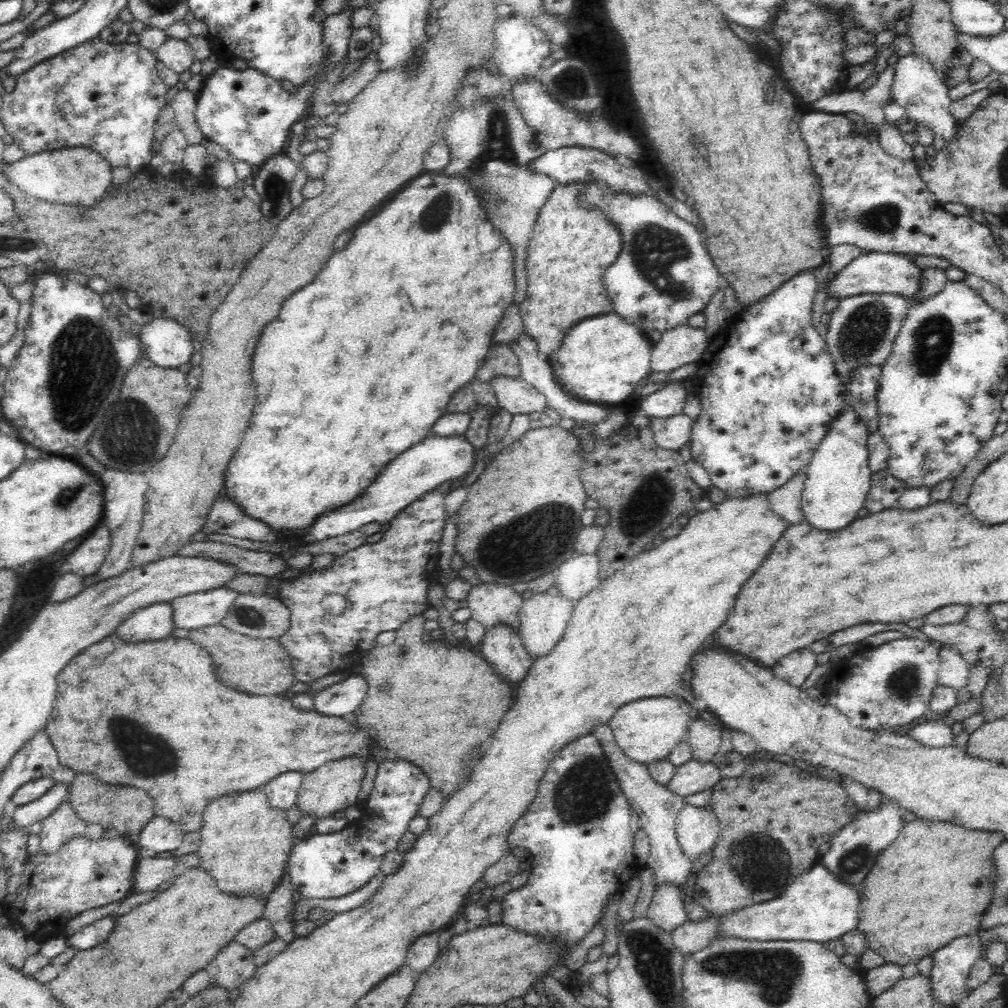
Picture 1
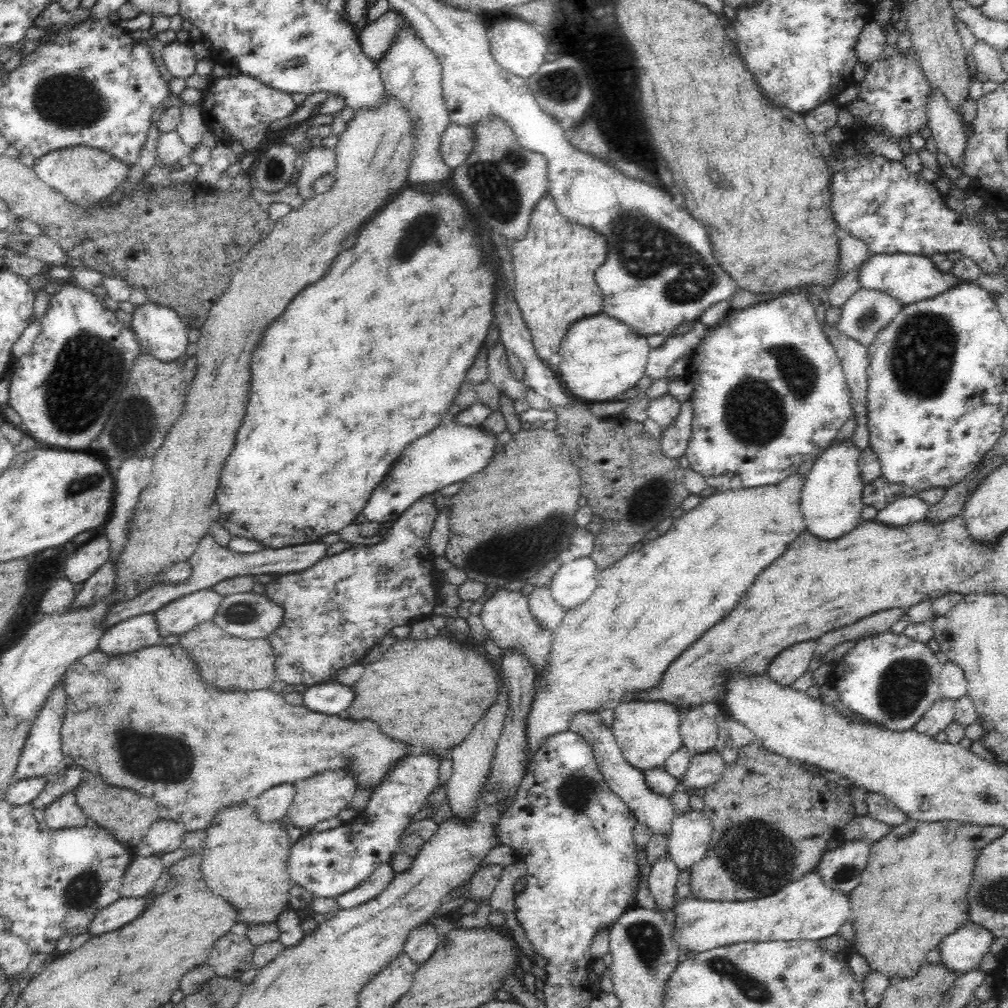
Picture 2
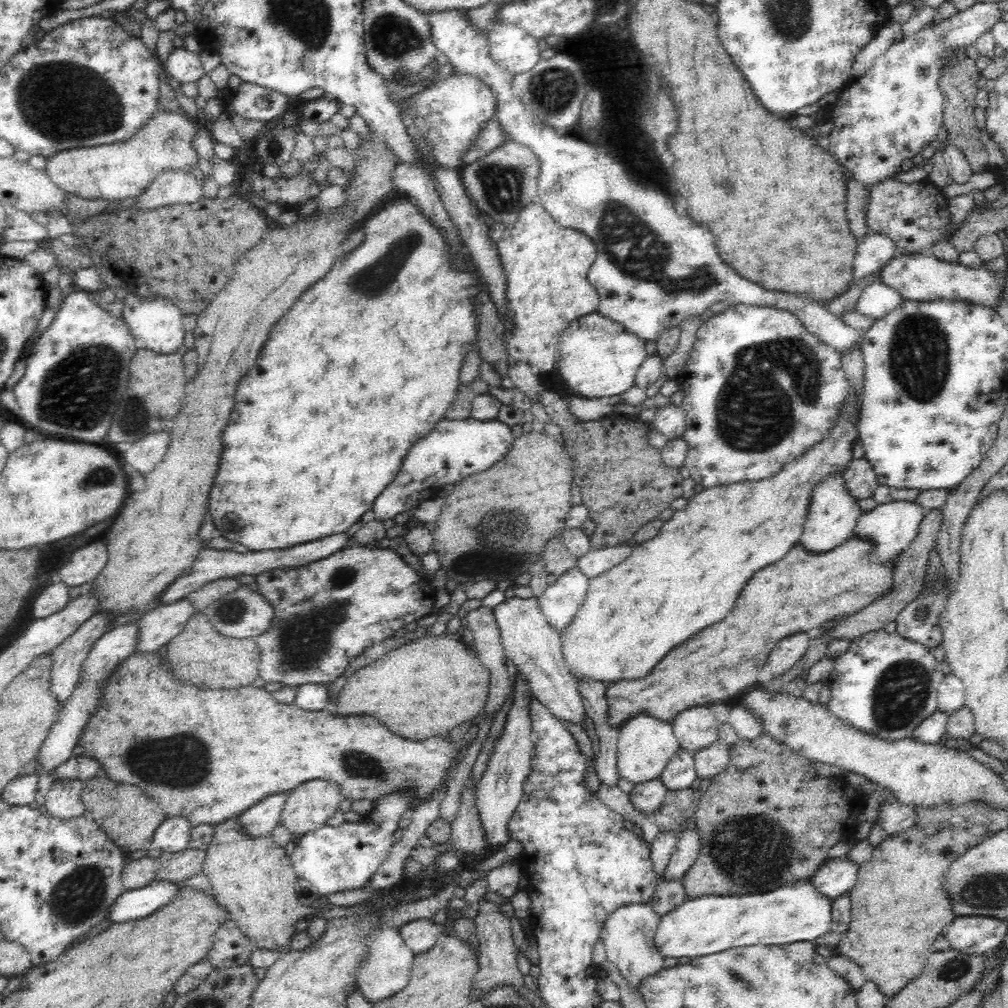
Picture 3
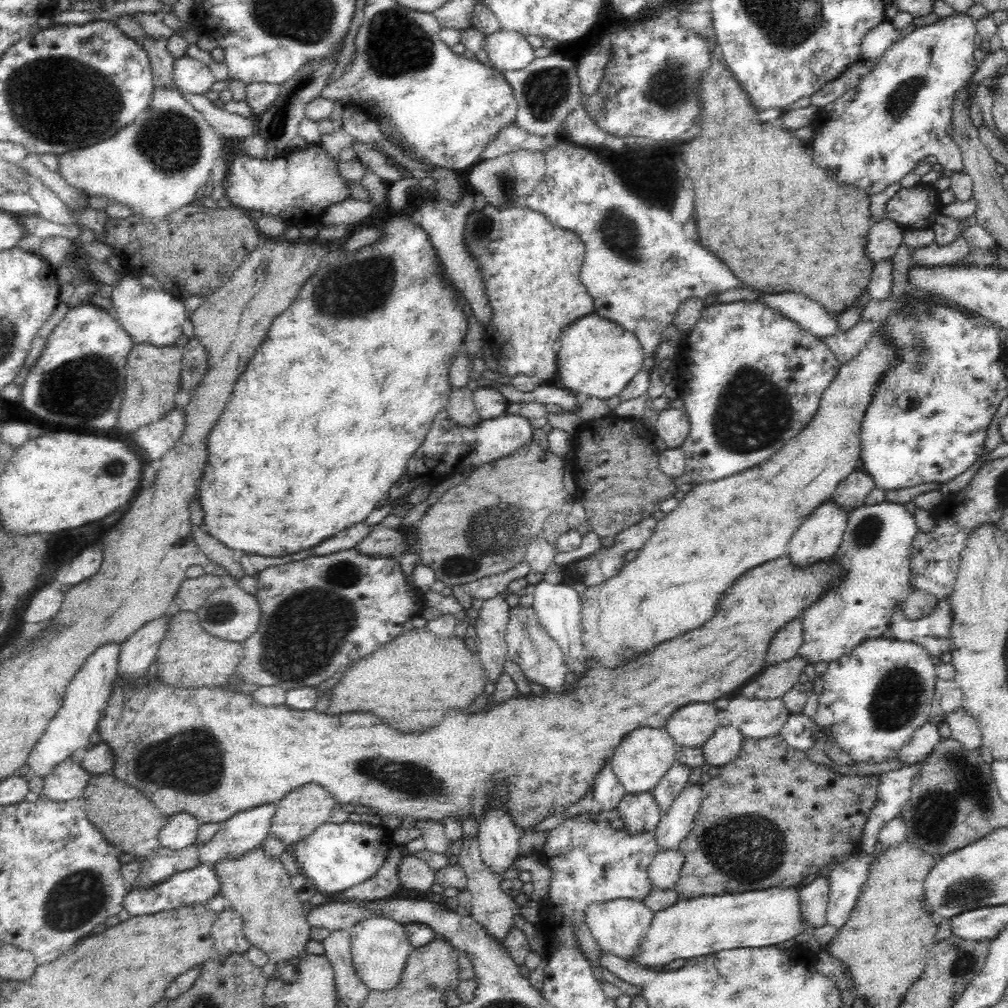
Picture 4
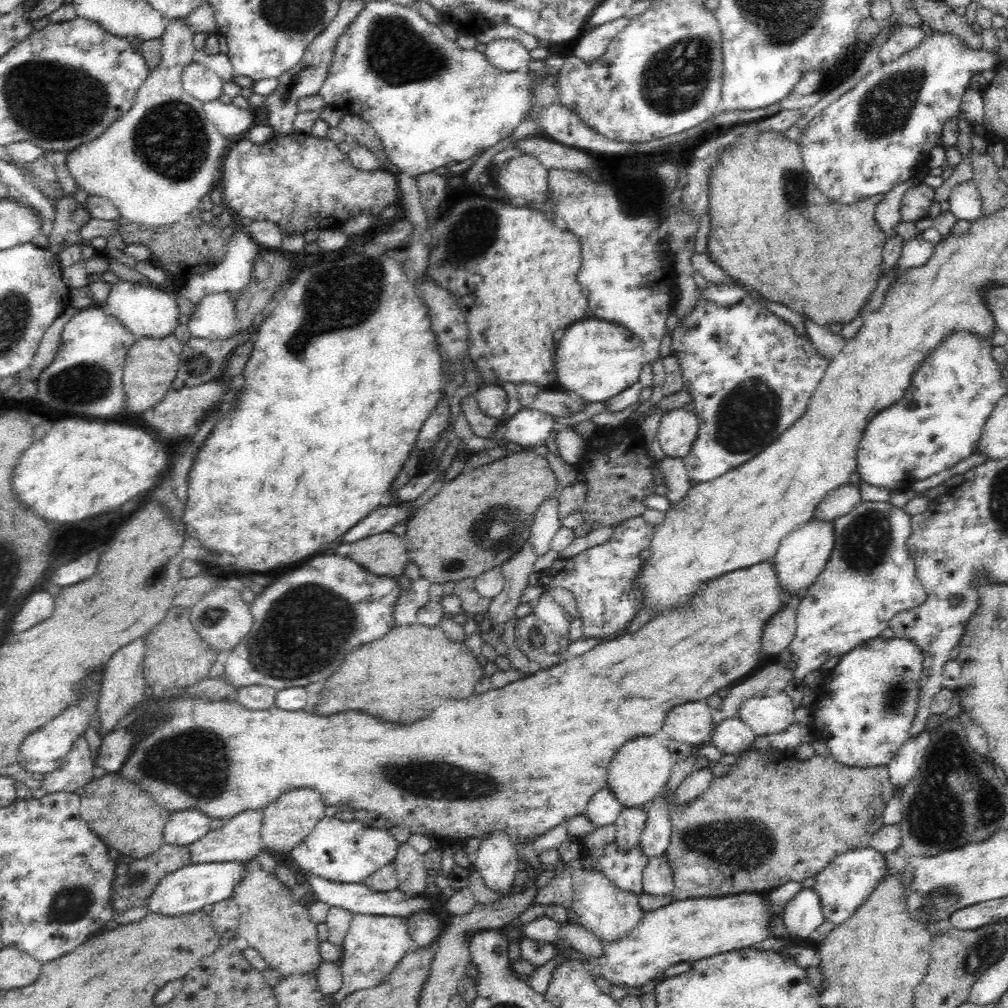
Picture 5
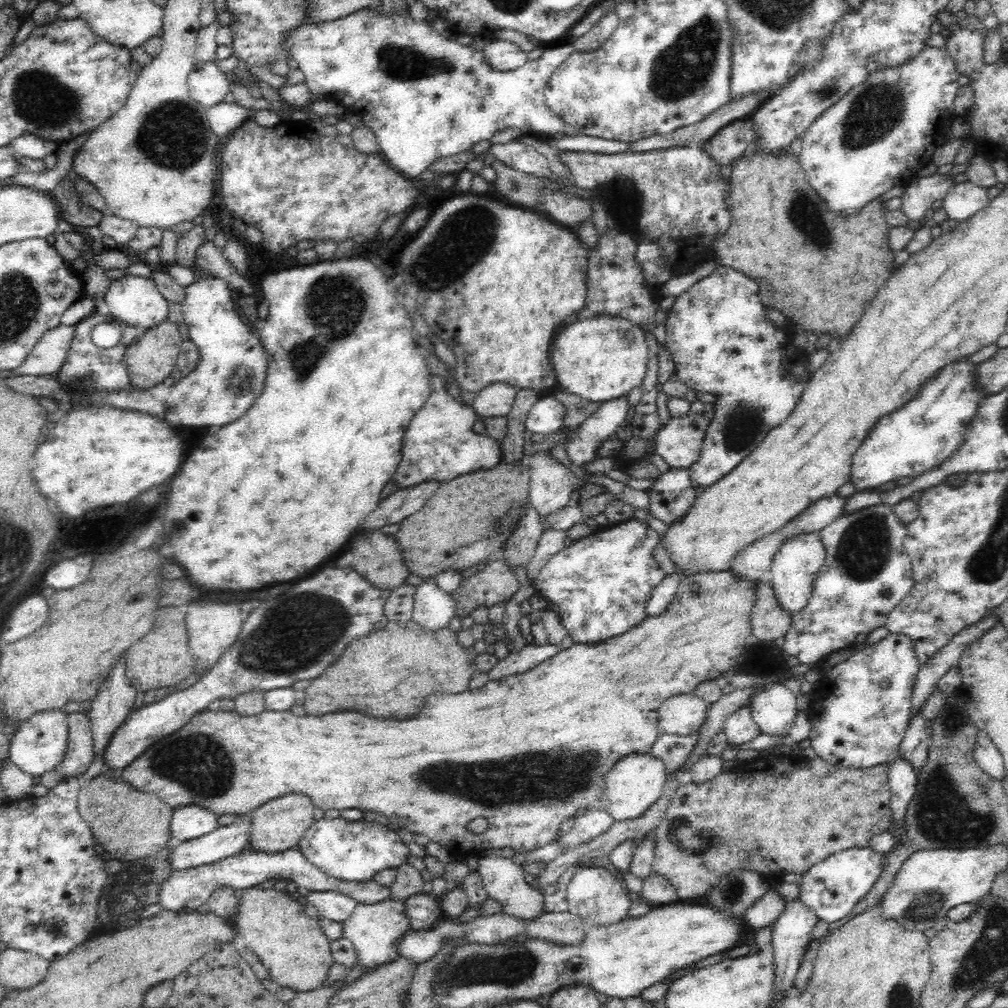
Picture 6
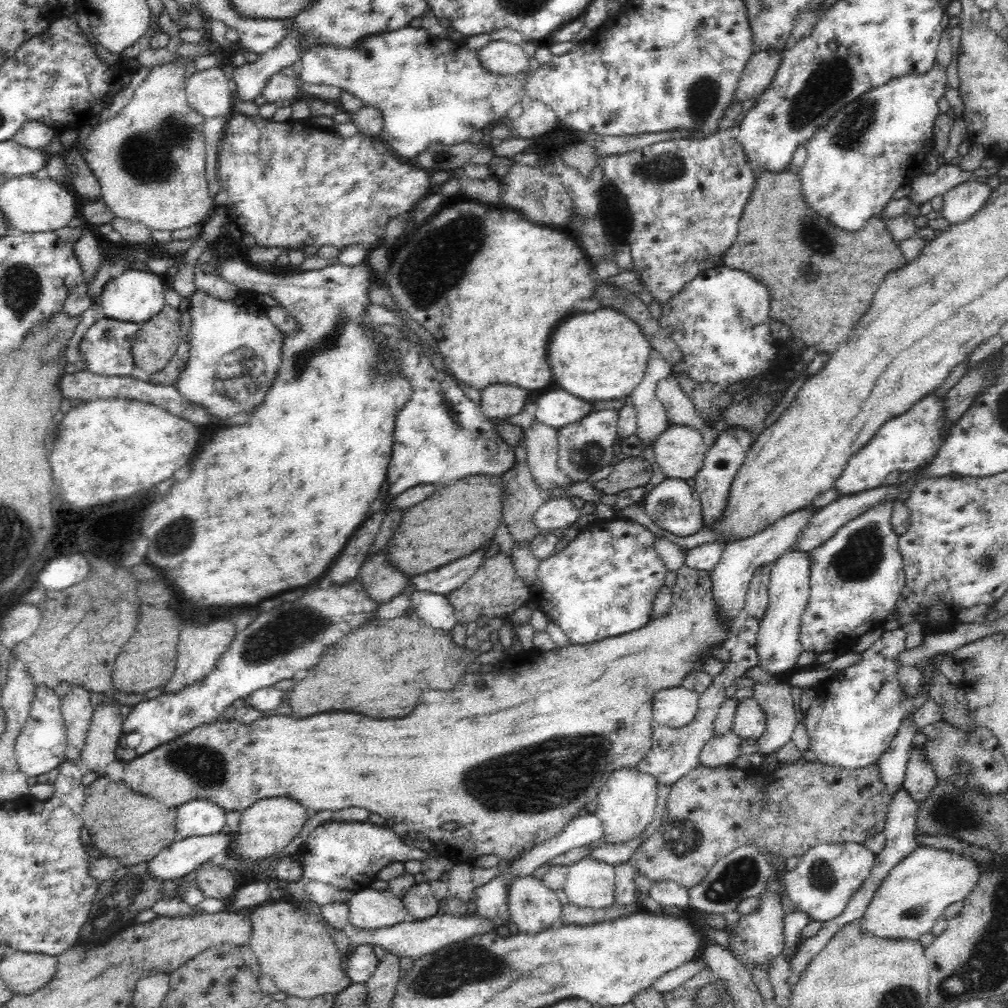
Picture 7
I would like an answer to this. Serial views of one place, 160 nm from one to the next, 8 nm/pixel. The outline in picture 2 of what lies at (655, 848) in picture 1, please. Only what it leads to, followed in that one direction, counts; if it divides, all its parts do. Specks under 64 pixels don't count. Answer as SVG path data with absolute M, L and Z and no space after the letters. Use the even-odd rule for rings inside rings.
M579 713L570 720L570 731L579 734L593 748L598 769L609 784L609 788L624 803L627 804L634 818L640 824L646 824L652 834L665 834L670 836L672 822L674 820L674 803L671 796L655 794L646 783L645 774L636 767L628 764L623 757L622 751L614 738L611 728L604 725L598 713Z

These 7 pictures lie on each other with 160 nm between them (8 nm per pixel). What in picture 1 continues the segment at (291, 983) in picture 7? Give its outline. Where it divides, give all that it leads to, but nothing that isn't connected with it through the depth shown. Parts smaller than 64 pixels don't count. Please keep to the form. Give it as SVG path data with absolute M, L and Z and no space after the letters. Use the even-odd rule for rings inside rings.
M261 789L216 798L206 806L202 826L198 830L201 836L196 852L199 856L198 868L208 870L216 878L216 884L222 892L238 894L238 896L260 895L266 901L287 872L287 860L291 848L298 841L292 834L292 828L293 825L287 818L287 811L270 807L268 798Z

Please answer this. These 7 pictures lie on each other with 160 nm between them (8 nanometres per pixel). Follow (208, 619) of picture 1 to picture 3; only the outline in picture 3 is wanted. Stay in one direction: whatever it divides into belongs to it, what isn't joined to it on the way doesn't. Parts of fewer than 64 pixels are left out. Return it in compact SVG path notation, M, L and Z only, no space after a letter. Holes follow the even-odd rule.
M188 599L158 605L138 622L138 647L135 654L152 654L182 632L183 626L196 614L196 607Z

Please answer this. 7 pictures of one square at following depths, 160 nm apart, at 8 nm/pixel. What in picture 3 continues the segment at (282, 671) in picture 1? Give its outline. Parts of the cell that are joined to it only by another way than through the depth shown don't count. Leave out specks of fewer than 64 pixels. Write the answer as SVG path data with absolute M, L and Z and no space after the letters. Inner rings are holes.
M203 612L192 614L182 632L167 642L167 647L165 659L172 668L172 674L202 688L240 689L261 678L259 663L262 654L255 639L237 639L220 634Z

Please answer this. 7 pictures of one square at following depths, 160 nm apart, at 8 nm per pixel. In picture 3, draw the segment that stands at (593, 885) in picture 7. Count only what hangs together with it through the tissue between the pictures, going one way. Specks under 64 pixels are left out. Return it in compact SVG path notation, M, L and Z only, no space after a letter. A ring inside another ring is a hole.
M634 903L628 906L618 906L604 924L600 933L600 940L605 945L607 959L616 964L623 980L630 988L640 991L640 982L644 978L658 974L664 970L669 959L658 951L654 944L654 934L658 931L661 915L659 915L650 903Z

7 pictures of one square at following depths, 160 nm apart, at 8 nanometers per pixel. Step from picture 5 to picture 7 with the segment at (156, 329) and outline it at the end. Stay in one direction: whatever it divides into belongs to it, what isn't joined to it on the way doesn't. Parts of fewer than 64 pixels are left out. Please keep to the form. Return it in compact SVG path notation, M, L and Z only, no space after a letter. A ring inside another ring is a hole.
M126 269L116 278L111 278L99 296L106 317L122 322L143 323L158 315L165 306L164 289L167 283L162 275L150 271Z

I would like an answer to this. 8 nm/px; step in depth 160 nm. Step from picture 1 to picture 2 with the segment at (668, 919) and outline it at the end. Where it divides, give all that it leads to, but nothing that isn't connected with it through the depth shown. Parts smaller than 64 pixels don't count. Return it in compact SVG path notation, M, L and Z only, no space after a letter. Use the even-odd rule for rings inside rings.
M669 854L660 856L648 875L648 886L656 901L656 906L662 910L673 910L676 904L676 882L680 874L678 865Z

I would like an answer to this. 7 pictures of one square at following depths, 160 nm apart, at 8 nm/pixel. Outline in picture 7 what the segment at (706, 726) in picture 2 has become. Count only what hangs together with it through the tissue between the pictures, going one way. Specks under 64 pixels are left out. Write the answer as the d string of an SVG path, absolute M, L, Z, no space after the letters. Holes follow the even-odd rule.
M684 687L663 689L654 696L653 727L682 728L694 721L700 693Z

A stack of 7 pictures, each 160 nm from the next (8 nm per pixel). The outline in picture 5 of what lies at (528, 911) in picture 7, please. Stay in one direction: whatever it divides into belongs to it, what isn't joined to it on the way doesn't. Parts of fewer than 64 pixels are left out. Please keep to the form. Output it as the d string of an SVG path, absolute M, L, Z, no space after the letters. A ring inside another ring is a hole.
M502 831L485 836L473 856L475 868L488 888L508 892L518 872L518 846Z

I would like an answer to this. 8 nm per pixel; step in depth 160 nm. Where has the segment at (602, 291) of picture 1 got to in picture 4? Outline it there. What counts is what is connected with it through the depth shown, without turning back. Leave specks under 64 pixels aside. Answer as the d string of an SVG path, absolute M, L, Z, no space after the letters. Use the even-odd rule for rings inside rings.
M519 204L512 207L492 207L468 214L465 226L465 244L470 255L484 272L486 294L494 310L494 318L484 330L485 364L488 369L514 378L517 374L535 377L539 384L556 376L556 340L562 328L570 326L582 316L595 313L594 300L580 282L580 266L584 262L584 244L574 231L554 226L546 215Z

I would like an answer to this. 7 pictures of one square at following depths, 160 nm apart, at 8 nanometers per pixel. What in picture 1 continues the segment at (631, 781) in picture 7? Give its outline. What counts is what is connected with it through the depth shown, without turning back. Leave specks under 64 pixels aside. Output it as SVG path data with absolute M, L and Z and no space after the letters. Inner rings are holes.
M665 696L641 698L620 706L608 724L624 754L636 763L648 764L668 759L672 749L686 738L687 727L693 720L689 716L691 710L691 703L686 700Z

